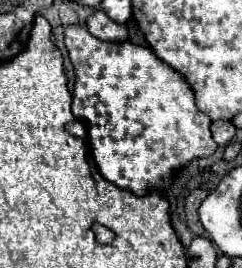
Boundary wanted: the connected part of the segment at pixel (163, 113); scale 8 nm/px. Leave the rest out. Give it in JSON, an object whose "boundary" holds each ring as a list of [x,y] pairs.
{"boundary":[[[71,24],[65,28],[65,46],[75,68],[75,88],[71,110],[87,128],[87,142],[101,176],[137,196],[167,192],[173,178],[197,158],[207,158],[217,150],[211,136],[211,120],[193,102],[193,90],[185,78],[155,56],[147,46],[131,42],[103,42],[87,26]]]}

